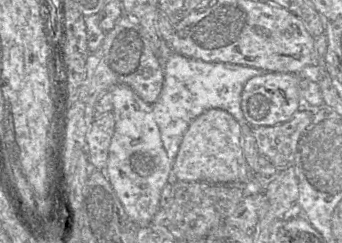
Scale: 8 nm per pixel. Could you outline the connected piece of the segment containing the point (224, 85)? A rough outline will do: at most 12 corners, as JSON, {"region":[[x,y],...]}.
{"region":[[170,52],[152,105],[109,91],[104,172],[147,227],[190,123],[209,109],[247,124],[243,87],[267,71]]}

